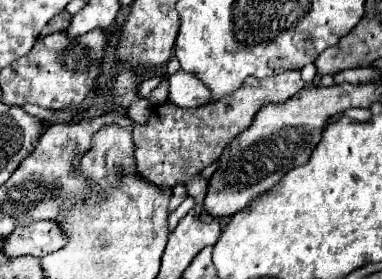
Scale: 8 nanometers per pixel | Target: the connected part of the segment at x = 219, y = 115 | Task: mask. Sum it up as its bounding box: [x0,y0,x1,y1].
[132,72,304,216]

